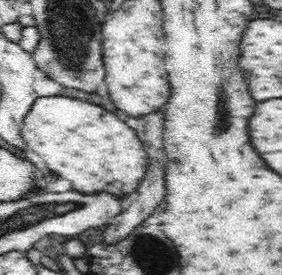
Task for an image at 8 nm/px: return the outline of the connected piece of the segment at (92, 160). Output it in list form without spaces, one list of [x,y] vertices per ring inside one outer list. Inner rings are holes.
[[[64,95],[38,96],[27,114],[24,114],[20,133],[25,145],[42,157],[46,167],[58,173],[62,179],[68,179],[72,187],[78,191],[106,189],[110,193],[122,193],[120,196],[126,197],[124,193],[130,193],[136,187],[138,179],[144,175],[146,169],[147,155],[135,130],[118,118],[117,114],[111,113],[99,104]]]

